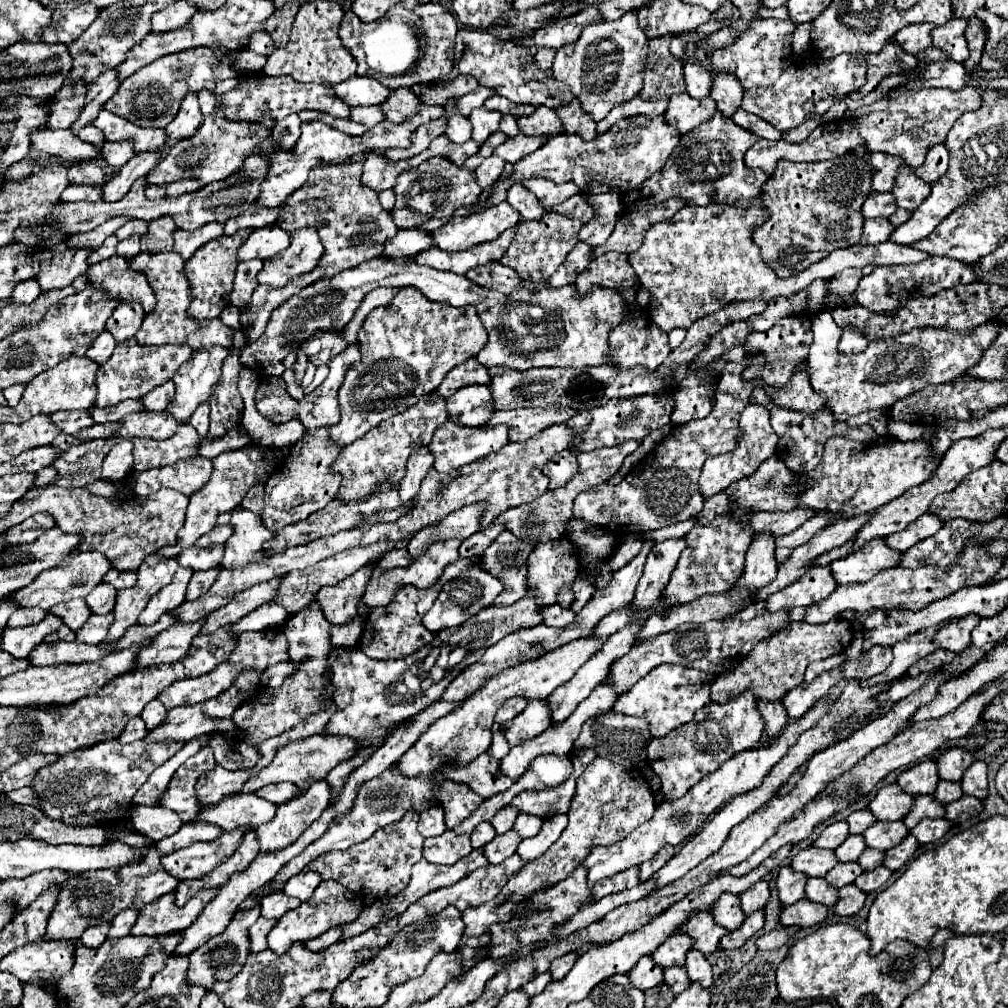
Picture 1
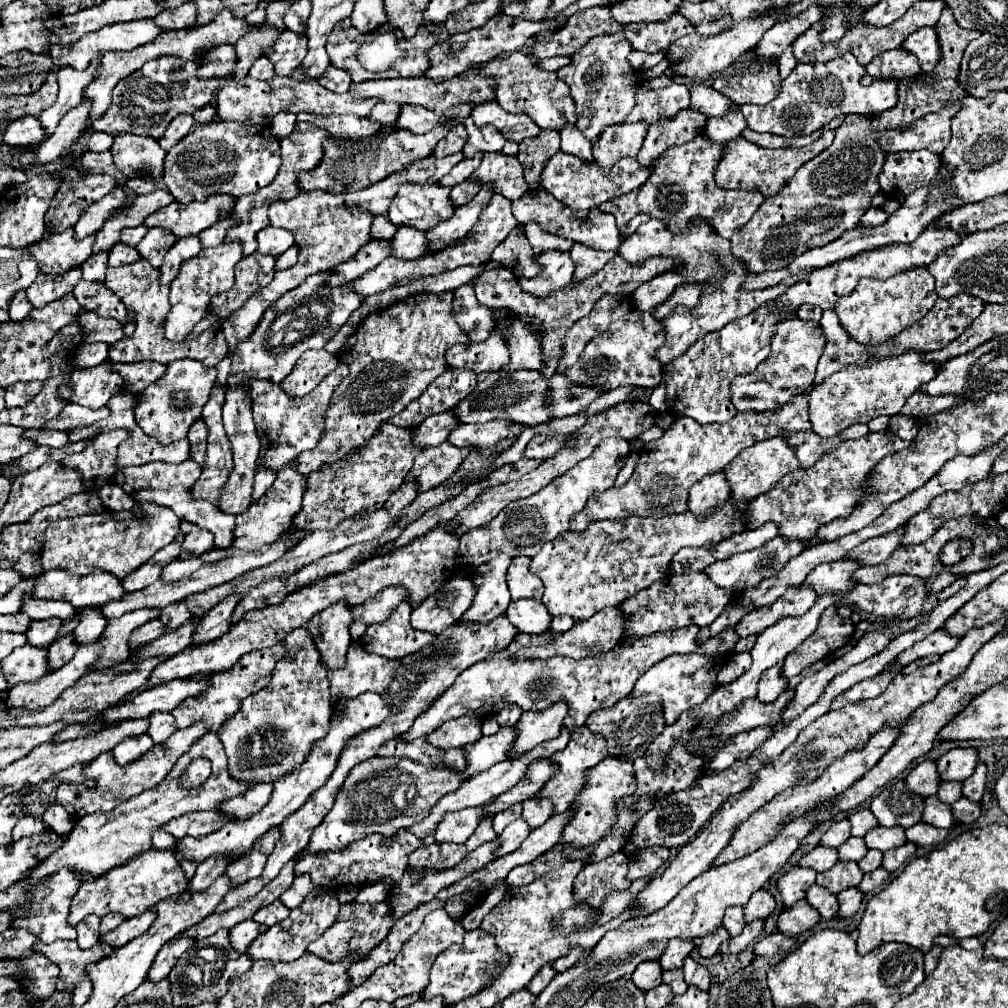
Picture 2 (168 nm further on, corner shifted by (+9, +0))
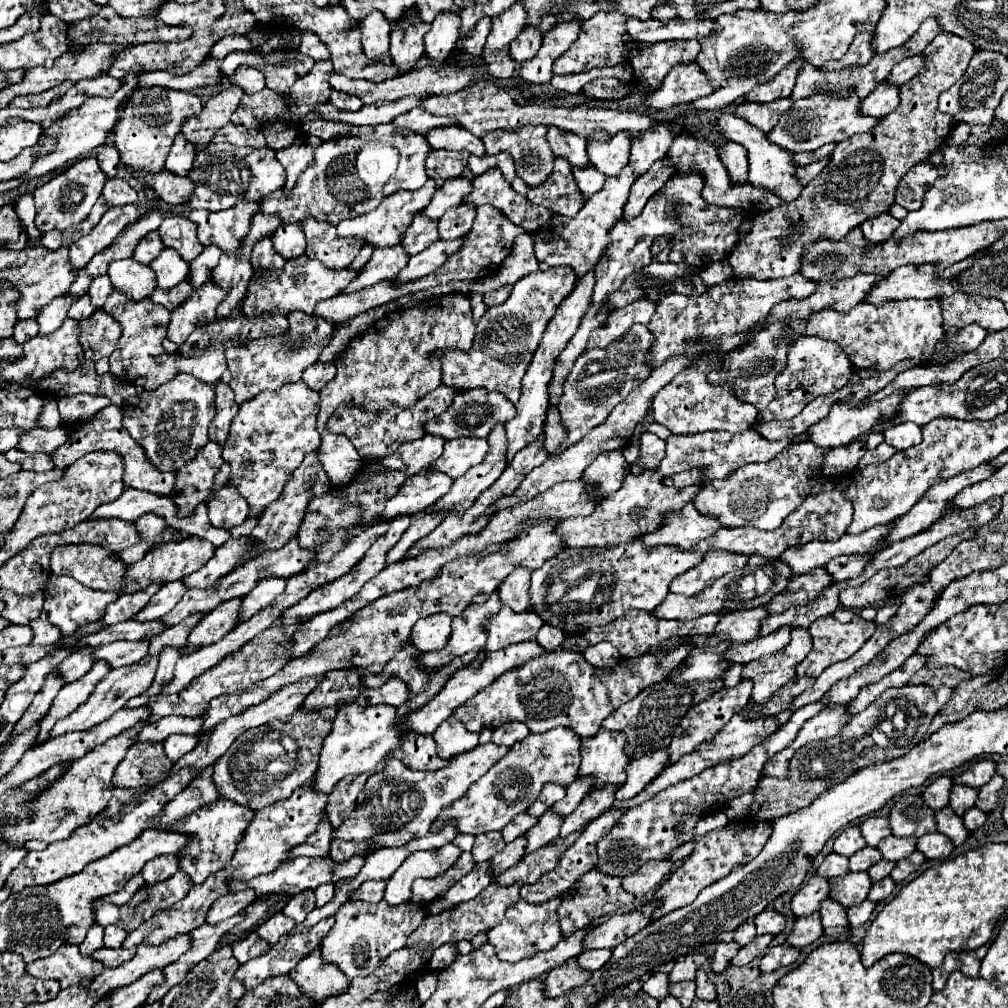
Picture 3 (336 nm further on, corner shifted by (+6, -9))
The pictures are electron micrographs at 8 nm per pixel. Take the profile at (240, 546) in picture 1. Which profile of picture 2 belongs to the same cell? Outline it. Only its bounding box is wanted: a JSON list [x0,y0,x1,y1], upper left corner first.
[134,486,236,550]

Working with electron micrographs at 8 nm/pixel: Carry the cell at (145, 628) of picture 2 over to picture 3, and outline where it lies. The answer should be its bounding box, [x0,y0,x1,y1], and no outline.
[93,641,149,669]

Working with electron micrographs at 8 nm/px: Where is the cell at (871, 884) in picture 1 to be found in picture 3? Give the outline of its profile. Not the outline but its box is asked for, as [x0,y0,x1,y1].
[869,877,897,901]

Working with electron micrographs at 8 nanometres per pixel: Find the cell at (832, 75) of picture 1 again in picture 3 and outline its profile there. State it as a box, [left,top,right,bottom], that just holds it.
[767,95,879,153]

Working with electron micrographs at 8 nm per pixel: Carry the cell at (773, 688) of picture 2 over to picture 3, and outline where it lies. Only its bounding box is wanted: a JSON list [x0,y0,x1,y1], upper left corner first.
[741,629,811,703]

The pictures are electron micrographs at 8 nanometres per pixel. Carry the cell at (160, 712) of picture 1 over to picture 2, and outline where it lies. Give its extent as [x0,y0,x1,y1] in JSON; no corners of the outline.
[146,712,174,744]

